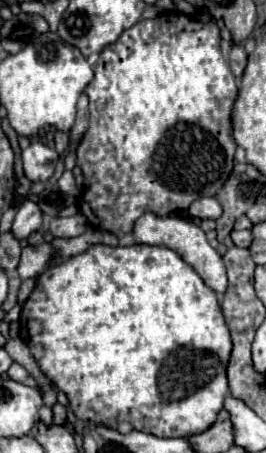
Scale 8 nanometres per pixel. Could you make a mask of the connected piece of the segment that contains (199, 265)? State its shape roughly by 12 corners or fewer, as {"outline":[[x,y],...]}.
{"outline":[[144,213],[136,243],[176,251],[216,293],[226,291],[222,257],[190,219]]}

